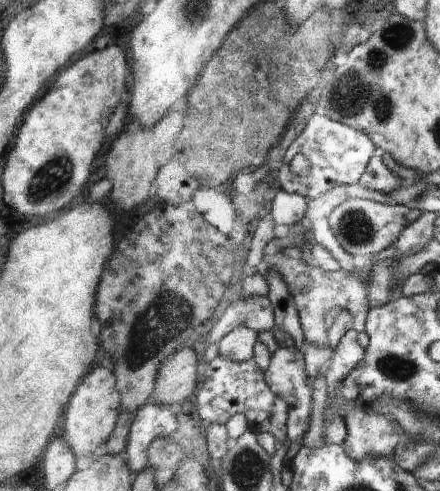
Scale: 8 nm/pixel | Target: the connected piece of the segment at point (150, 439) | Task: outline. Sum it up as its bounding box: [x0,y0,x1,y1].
[122,403,177,473]

